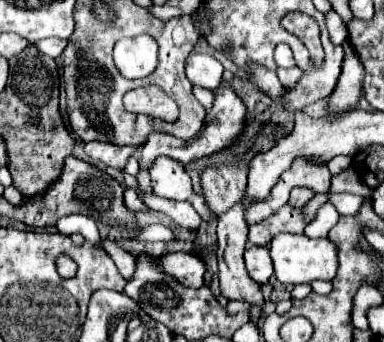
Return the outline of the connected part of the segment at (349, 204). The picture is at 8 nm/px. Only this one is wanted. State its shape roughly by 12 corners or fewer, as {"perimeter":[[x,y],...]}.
{"perimeter":[[332,194],[340,216],[358,216],[366,196]]}

